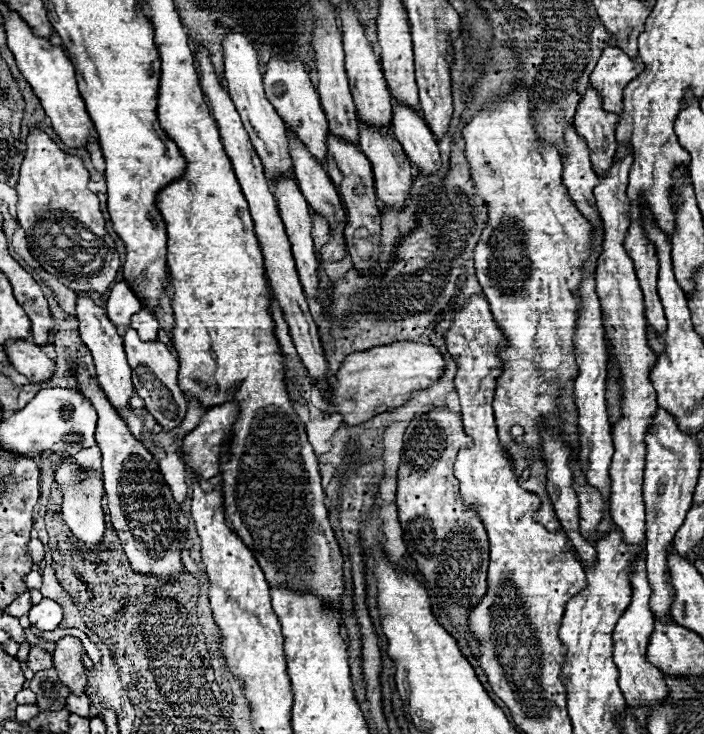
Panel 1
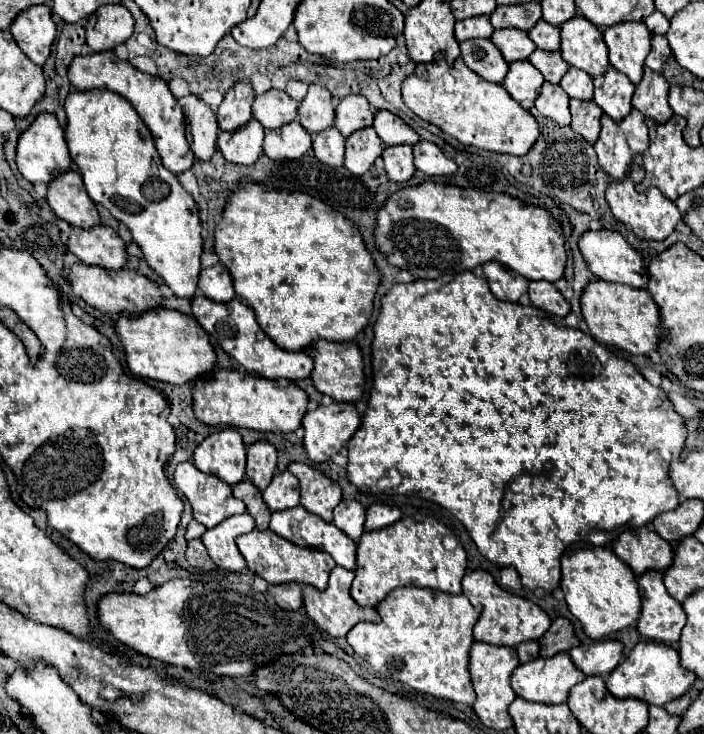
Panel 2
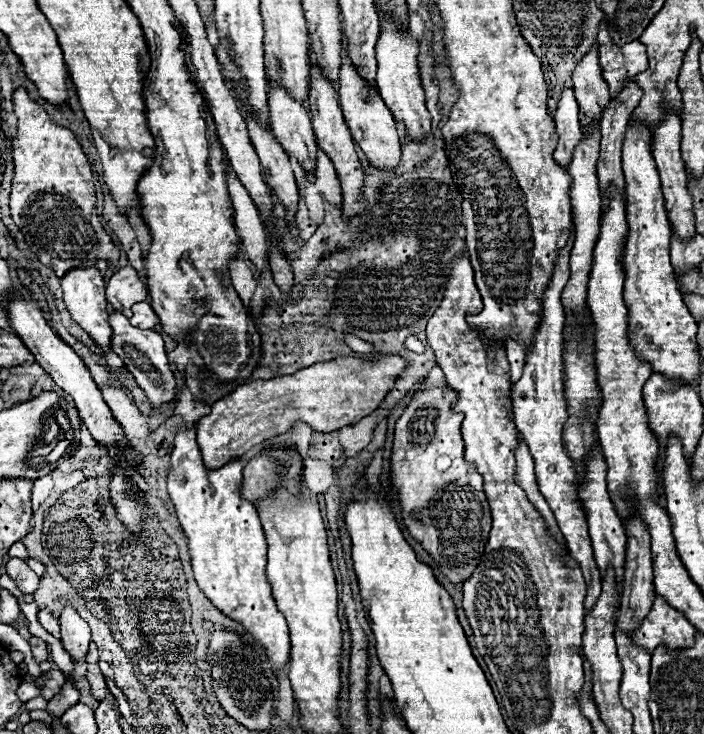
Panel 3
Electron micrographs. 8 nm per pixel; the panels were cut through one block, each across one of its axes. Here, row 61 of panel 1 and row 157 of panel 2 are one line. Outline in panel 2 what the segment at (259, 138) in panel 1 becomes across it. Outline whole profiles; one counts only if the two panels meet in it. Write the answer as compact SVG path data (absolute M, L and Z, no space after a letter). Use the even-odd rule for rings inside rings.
M252 118L246 126L234 132L220 132L218 150L228 162L254 164L262 154L262 138L264 138L264 128L256 118Z

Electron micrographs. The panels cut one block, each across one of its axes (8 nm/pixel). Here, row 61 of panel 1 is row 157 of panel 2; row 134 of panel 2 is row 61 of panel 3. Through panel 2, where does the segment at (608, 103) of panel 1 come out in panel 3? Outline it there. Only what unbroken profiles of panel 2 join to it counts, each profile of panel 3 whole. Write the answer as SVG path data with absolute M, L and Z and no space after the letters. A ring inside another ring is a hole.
M600 22L600 32L598 32L598 56L600 56L602 76L610 86L610 96L618 96L620 88L624 88L624 80L648 68L644 44L634 40L630 44L616 46L604 22Z

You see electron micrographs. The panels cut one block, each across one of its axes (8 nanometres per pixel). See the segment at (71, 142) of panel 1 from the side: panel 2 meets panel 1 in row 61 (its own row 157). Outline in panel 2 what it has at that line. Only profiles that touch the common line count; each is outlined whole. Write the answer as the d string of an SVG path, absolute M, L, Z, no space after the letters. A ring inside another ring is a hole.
M40 112L36 116L36 120L18 138L18 146L16 146L18 170L30 182L44 182L44 184L48 184L56 174L68 170L70 162L72 162L72 158L70 158L70 152L66 148L62 126L56 122L56 118L52 114Z

